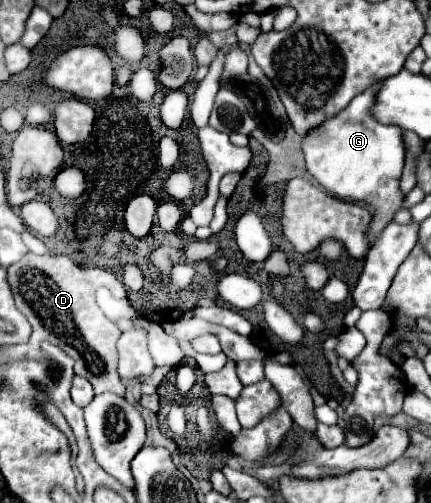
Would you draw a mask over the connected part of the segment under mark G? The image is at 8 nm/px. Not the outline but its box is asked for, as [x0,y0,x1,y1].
[301,84,405,248]

